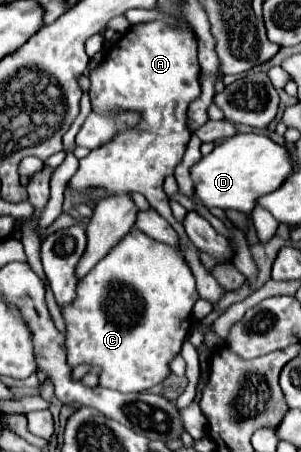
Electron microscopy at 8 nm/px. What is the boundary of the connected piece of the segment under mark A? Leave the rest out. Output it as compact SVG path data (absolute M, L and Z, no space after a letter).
M144 22L132 26L122 38L108 50L104 62L90 74L90 98L96 112L114 112L122 108L138 110L144 120L130 132L120 132L114 142L92 150L80 160L78 172L70 178L70 186L76 190L88 186L106 188L108 194L120 192L142 192L150 206L158 210L182 236L186 262L196 258L196 268L190 266L196 278L196 290L200 298L212 304L220 300L224 290L210 276L198 258L198 250L190 244L184 226L172 218L168 198L162 190L166 176L174 172L174 166L182 160L184 148L192 136L188 128L188 106L200 96L198 82L198 58L196 58L196 36L184 22L180 28L170 28L164 22Z

